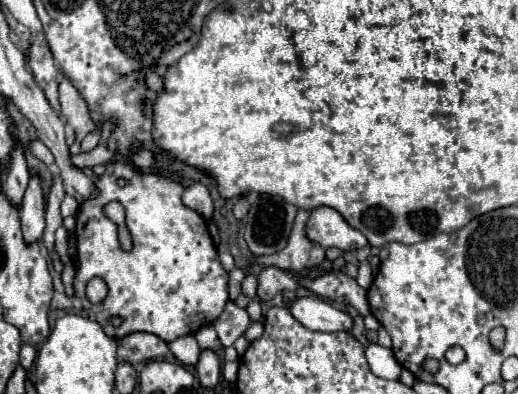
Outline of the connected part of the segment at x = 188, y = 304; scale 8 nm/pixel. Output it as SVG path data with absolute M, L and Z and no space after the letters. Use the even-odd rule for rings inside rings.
M120 162L108 164L108 170L96 180L96 186L100 190L100 196L84 202L76 216L76 242L78 242L80 268L74 278L74 288L76 288L76 298L80 298L84 310L94 314L94 320L112 338L124 338L134 332L148 332L148 334L156 334L164 342L172 342L180 336L194 334L206 324L212 324L216 316L220 316L220 312L224 310L224 304L228 302L228 272L222 268L218 260L218 254L208 234L204 218L196 210L190 210L182 204L180 196L184 192L184 186L164 176L140 174L134 166L120 164ZM120 178L128 180L126 186L118 186ZM112 200L120 202L126 210L126 226L134 242L130 252L124 252L120 248L118 228L104 214L104 206ZM94 276L100 276L108 284L108 296L102 304L90 304L84 292L86 282ZM108 314L120 316L122 324L114 328L108 322Z

